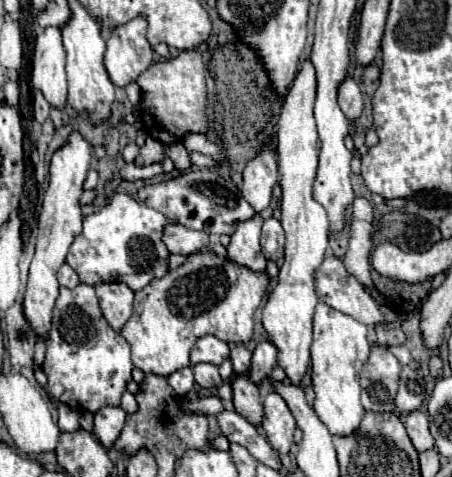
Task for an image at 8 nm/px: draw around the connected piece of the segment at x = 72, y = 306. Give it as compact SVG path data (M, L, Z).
M78 283L74 289L60 287L44 359L48 393L76 411L96 413L102 405L120 405L126 383L132 379L132 367L130 345L104 319L94 287L86 283Z

